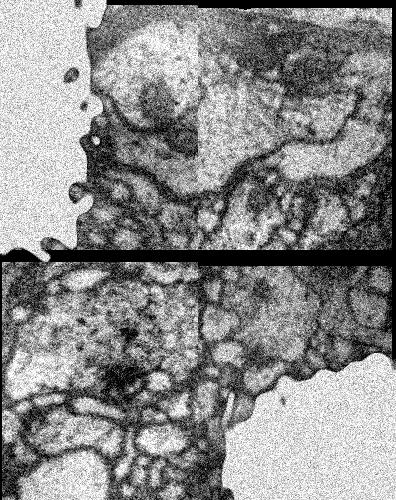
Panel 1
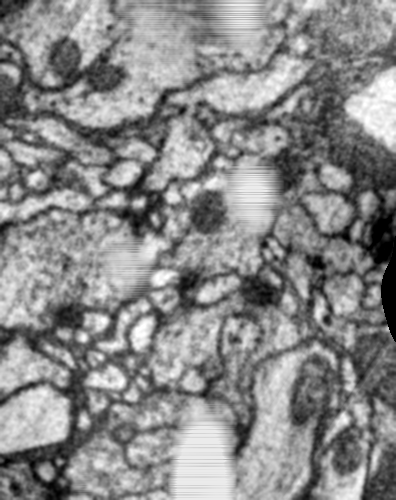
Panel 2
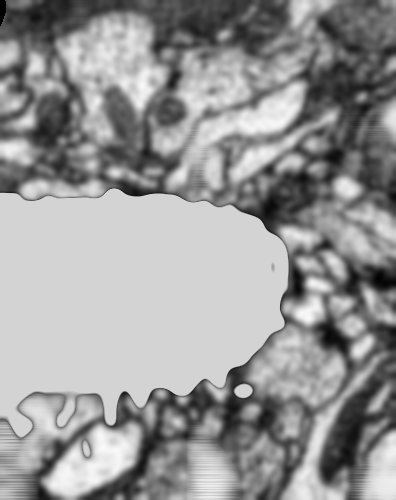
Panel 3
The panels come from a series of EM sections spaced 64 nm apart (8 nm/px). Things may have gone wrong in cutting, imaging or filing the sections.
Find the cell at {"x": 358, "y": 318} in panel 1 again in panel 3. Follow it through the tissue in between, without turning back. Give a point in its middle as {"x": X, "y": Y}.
{"x": 374, "y": 216}

